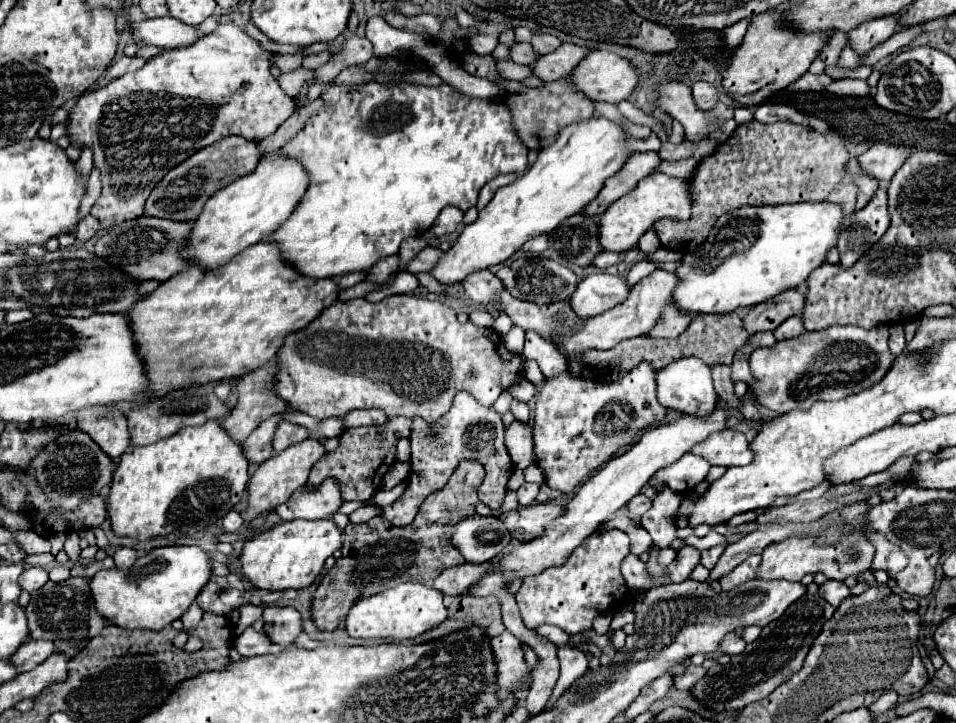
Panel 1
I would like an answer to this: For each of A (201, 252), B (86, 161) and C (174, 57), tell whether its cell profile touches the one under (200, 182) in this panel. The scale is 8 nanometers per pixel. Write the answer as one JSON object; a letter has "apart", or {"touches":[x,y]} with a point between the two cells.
{"A":{"touches":[228,185]},"B":"apart","C":{"touches":[190,156]}}

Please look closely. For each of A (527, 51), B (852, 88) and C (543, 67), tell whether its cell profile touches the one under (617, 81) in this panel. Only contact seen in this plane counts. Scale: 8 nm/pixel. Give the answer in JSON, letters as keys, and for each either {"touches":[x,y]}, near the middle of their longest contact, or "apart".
{"A":"apart","B":"apart","C":{"touches":[579,63]}}

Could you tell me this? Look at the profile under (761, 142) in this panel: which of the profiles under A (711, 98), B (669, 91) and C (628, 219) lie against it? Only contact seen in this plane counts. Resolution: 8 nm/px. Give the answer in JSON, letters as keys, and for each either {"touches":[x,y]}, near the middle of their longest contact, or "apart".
{"A":"apart","B":{"touches":[729,137]},"C":{"touches":[691,208]}}

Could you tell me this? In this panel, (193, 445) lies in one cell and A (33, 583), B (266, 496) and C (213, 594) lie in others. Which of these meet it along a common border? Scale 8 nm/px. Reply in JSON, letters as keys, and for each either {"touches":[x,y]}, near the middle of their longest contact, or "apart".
{"A":"apart","B":{"touches":[248,480]},"C":"apart"}

